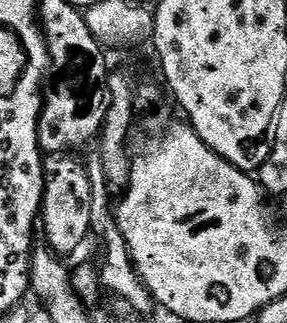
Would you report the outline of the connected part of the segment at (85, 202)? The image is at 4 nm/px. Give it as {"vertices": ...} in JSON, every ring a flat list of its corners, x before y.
{"vertices":[[63,151,49,154,44,161,46,186,42,192,40,233,46,236,45,244,48,248,63,259,69,258,69,253,76,252,85,243,86,237,91,236,92,186,85,164,74,157,77,156]]}

